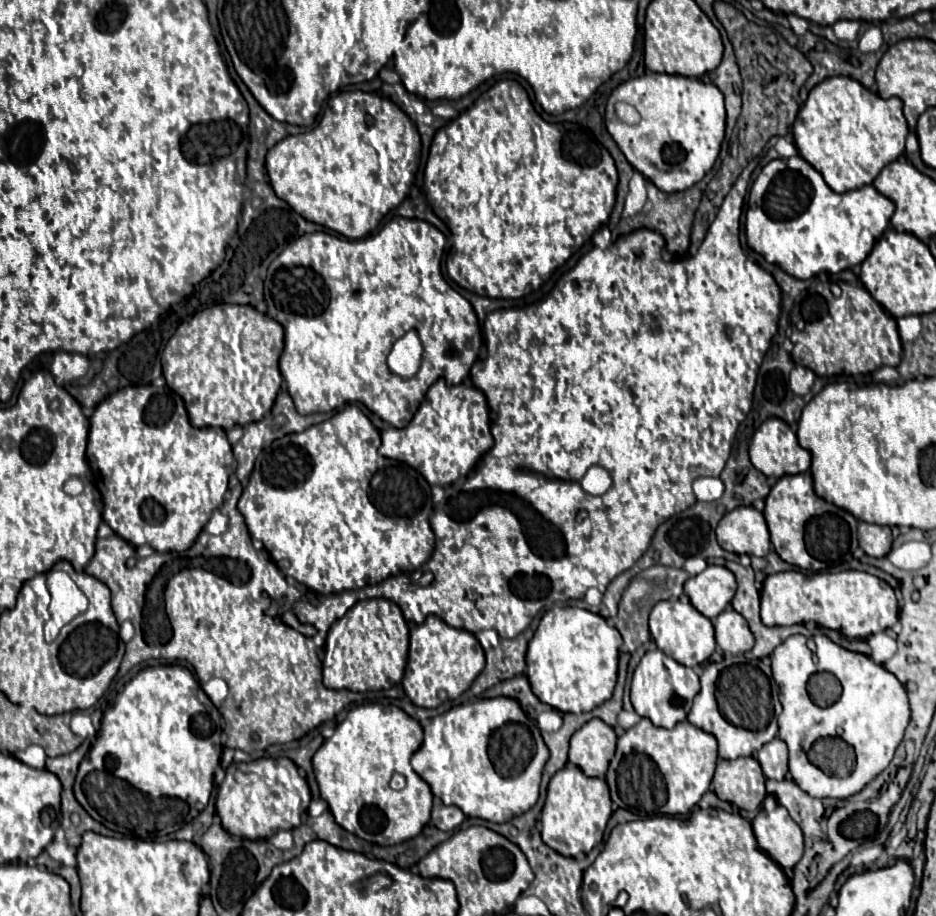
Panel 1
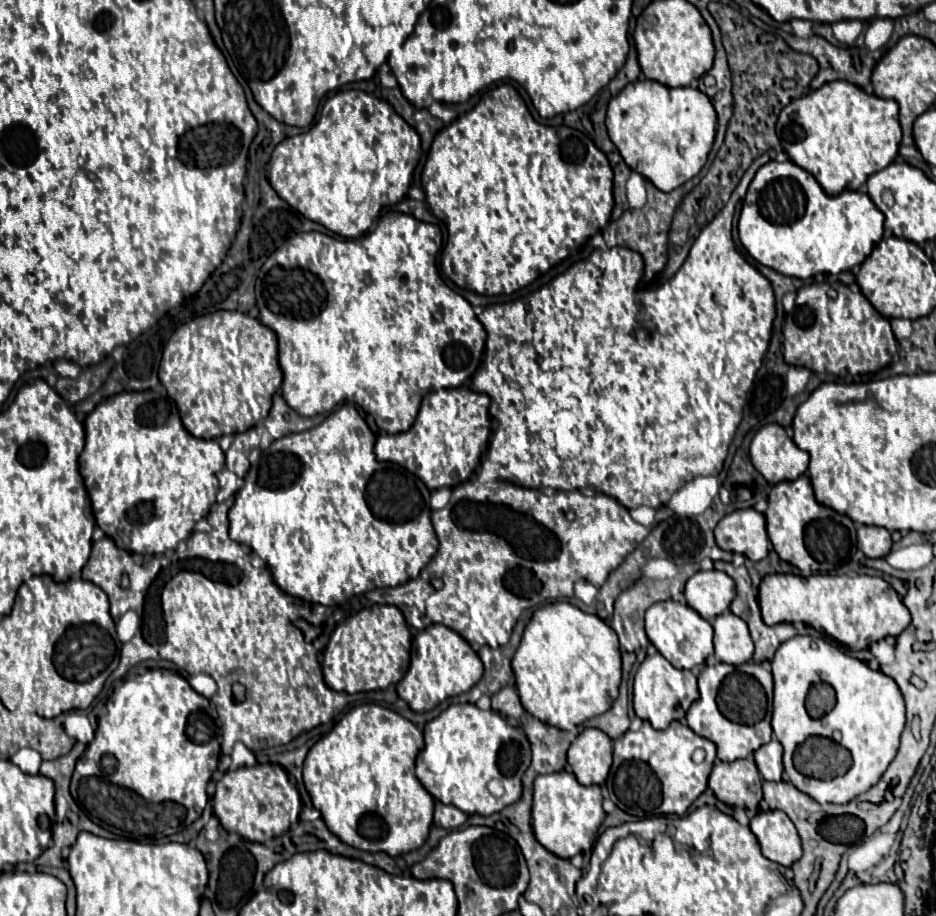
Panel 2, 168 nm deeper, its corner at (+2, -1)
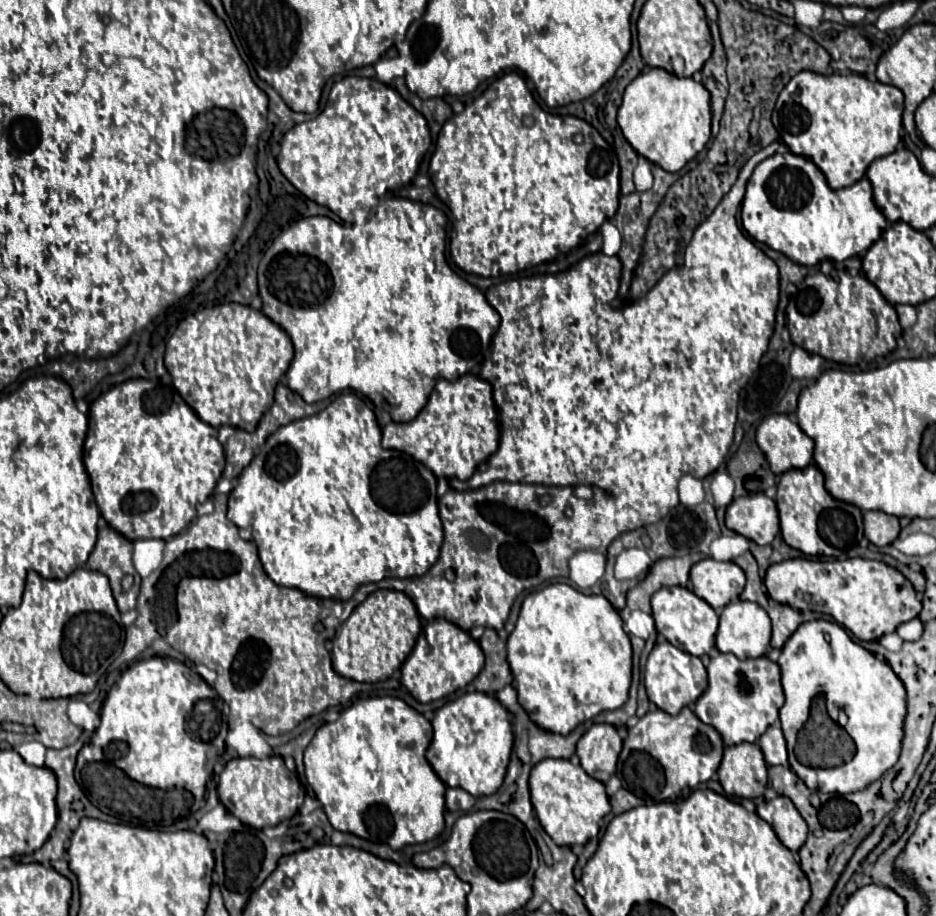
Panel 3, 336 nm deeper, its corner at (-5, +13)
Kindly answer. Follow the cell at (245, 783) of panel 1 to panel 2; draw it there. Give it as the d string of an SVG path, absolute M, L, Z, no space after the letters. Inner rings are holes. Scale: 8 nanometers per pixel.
M276 763L240 767L226 771L224 777L216 783L214 793L214 815L220 825L248 841L264 843L266 839L278 837L297 823L302 808L298 789L288 779L288 773Z

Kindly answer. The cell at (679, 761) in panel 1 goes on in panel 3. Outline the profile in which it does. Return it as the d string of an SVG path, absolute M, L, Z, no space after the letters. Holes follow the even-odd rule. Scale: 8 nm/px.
M653 707L647 715L639 719L635 727L629 729L627 739L623 741L623 751L619 755L619 779L627 791L633 795L647 799L647 801L667 801L667 799L677 799L681 797L687 789L693 791L699 783L705 783L711 779L711 775L717 771L719 763L723 757L723 741L719 737L717 741L717 731L711 725L705 725L695 717L695 713L685 707L677 715L669 715L657 707Z

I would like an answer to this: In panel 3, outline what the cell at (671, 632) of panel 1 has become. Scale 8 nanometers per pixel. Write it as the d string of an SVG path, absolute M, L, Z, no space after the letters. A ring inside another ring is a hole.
M663 587L651 597L651 607L653 607L653 619L655 619L657 631L677 649L683 649L691 655L701 657L715 647L715 633L717 633L719 617L693 591L685 587Z

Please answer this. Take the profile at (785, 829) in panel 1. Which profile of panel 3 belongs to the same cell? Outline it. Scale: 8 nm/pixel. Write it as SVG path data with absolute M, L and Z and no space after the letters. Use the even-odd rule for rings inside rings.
M775 797L771 801L757 803L757 813L773 827L775 835L787 849L797 851L805 843L807 823L787 797Z

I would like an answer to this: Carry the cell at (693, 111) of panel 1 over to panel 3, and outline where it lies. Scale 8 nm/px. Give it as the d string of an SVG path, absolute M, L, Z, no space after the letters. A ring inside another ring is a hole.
M647 67L627 85L617 113L617 123L639 155L665 171L679 171L711 137L709 93L691 77L677 77L665 69Z

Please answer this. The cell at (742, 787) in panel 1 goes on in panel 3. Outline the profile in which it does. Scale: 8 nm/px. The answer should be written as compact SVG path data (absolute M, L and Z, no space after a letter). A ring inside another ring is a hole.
M739 743L724 750L719 783L731 797L755 799L768 783L768 767L757 743Z

